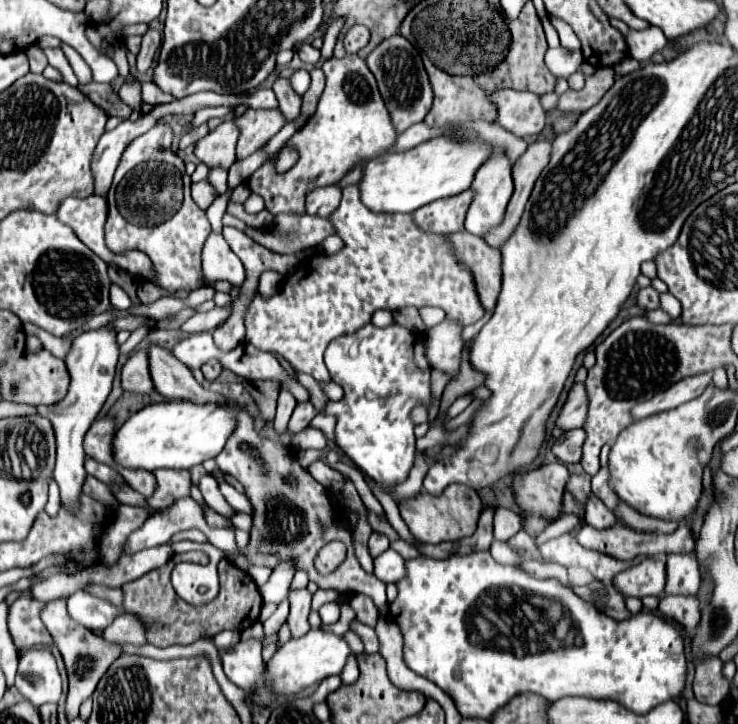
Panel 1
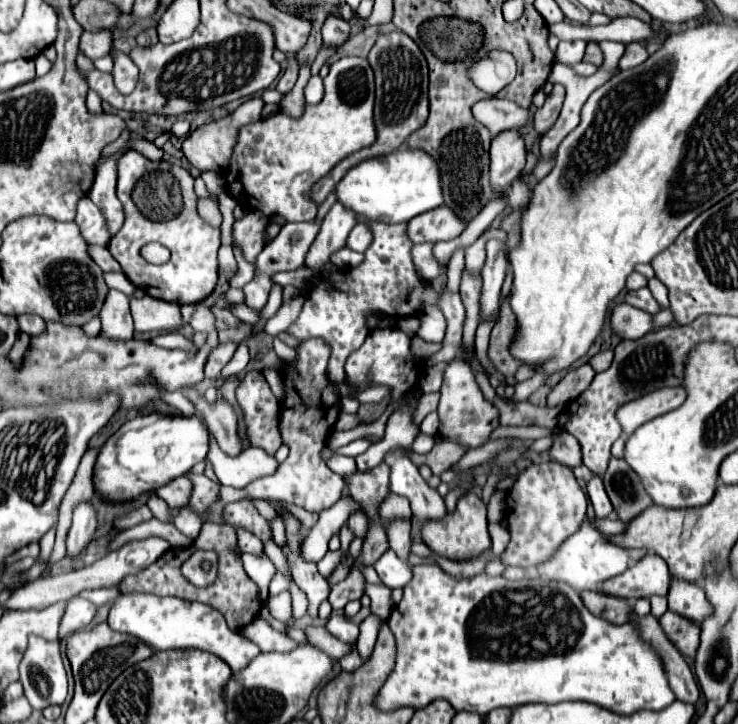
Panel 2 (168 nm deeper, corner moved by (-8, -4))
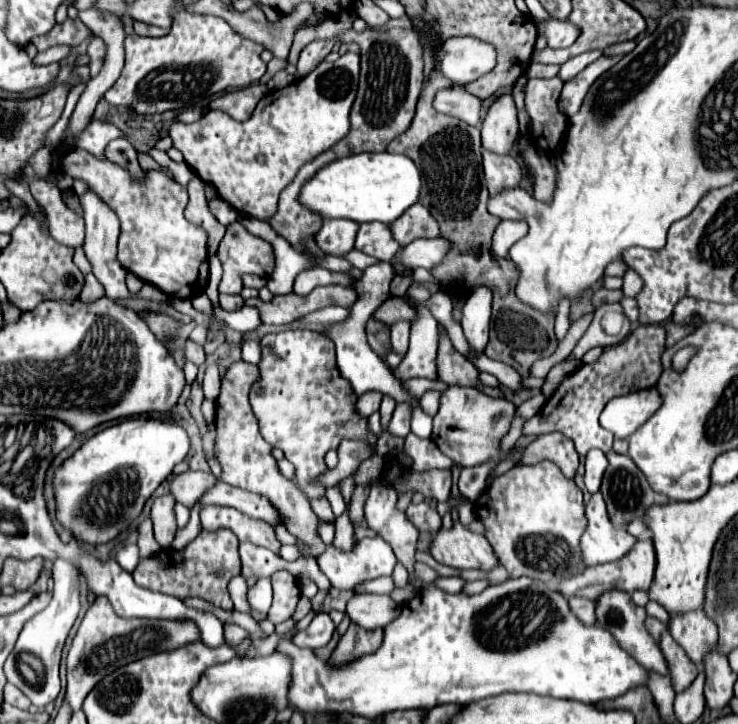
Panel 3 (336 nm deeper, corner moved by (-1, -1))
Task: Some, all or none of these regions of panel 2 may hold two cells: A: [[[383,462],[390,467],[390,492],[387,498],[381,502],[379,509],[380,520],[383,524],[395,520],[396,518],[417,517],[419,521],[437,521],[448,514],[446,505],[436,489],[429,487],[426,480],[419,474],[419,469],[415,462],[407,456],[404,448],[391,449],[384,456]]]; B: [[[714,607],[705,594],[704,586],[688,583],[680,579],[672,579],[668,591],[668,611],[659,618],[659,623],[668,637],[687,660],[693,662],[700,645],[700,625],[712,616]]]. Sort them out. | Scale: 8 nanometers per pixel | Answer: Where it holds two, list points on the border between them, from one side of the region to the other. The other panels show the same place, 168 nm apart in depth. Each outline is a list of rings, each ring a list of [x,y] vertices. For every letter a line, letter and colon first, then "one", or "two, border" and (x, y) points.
A: two, border (389, 492), (403, 495), (409, 502), (412, 515)
B: two, border (668, 610), (670, 609), (688, 618), (699, 626)

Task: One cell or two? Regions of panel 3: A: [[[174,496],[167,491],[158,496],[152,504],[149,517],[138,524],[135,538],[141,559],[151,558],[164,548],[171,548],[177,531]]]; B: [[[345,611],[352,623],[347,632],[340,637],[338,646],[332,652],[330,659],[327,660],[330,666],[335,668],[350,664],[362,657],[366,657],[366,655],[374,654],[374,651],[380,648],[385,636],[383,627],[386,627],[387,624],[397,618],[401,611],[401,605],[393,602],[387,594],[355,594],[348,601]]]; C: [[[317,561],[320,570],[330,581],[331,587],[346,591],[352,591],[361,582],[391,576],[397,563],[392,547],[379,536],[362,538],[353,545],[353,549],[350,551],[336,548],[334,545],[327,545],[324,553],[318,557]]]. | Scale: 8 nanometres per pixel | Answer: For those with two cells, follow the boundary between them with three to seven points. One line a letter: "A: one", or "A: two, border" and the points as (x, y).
A: two, border (149, 516), (152, 523), (153, 538), (162, 548)
B: two, border (352, 623), (364, 629), (382, 628)
C: one

